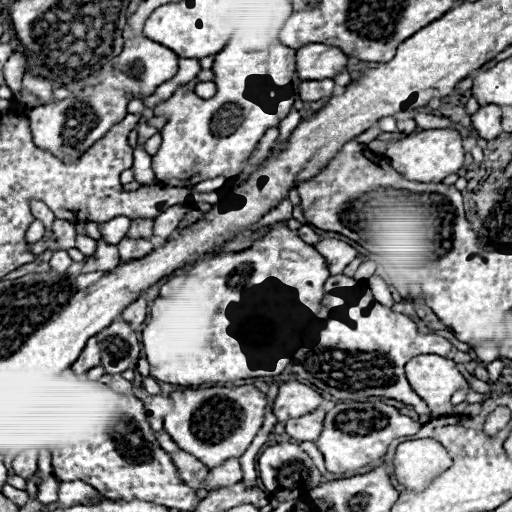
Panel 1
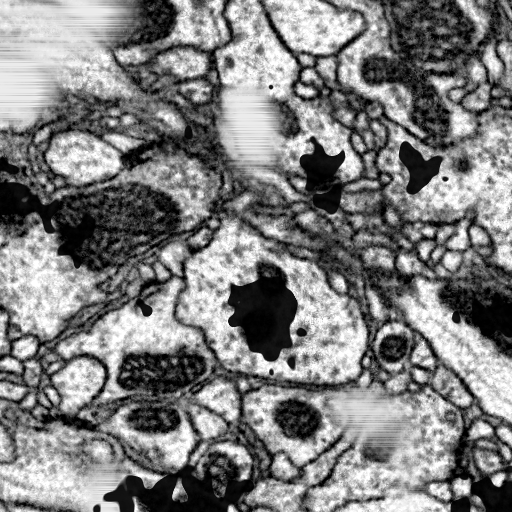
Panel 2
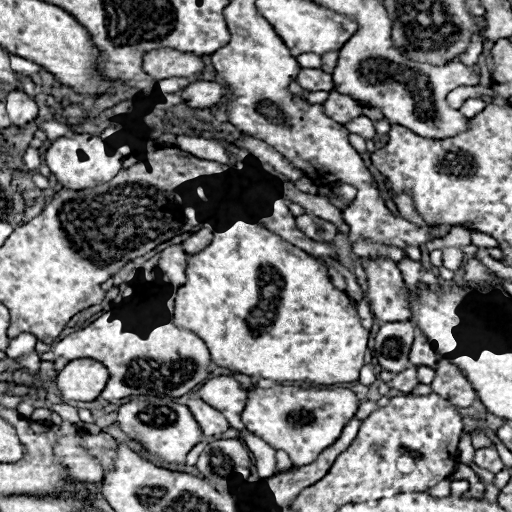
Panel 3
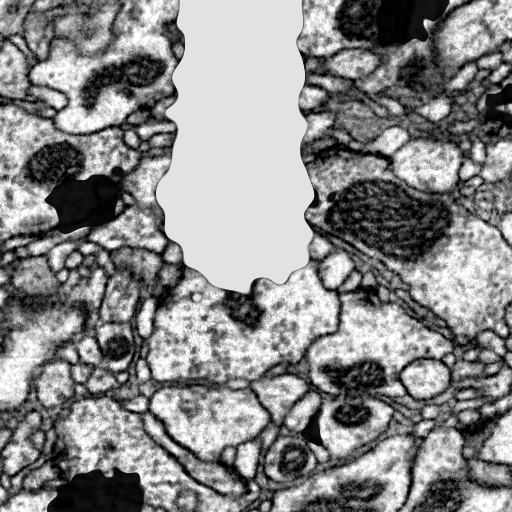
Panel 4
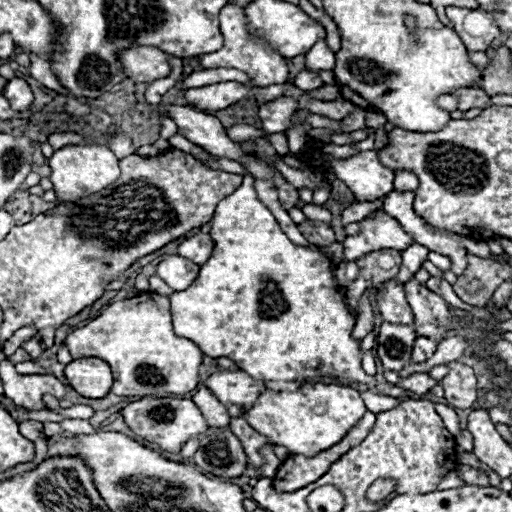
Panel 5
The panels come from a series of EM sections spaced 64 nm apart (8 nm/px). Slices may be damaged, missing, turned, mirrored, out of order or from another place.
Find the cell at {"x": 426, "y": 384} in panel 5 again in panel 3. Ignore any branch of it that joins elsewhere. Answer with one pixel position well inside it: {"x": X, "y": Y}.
{"x": 406, "y": 382}

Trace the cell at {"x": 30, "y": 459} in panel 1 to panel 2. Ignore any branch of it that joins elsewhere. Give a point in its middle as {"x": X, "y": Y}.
{"x": 490, "y": 462}

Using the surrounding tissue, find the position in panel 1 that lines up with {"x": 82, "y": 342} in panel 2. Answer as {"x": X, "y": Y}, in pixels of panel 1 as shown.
{"x": 429, "y": 342}

